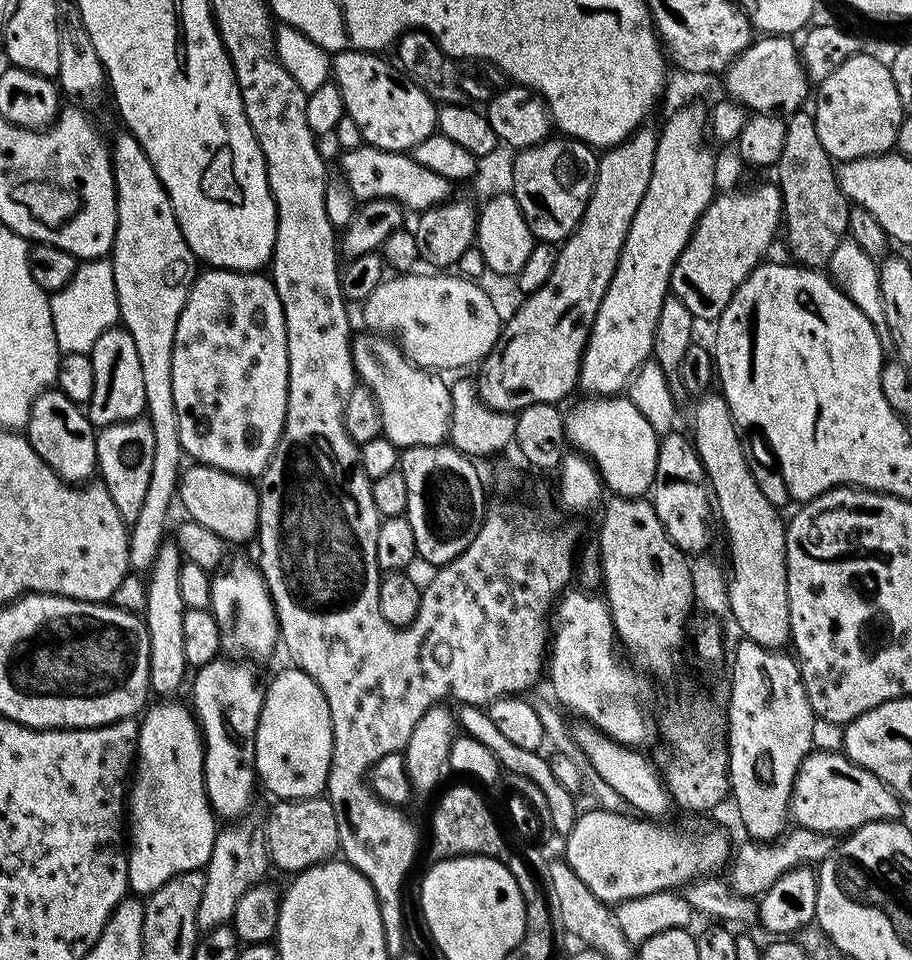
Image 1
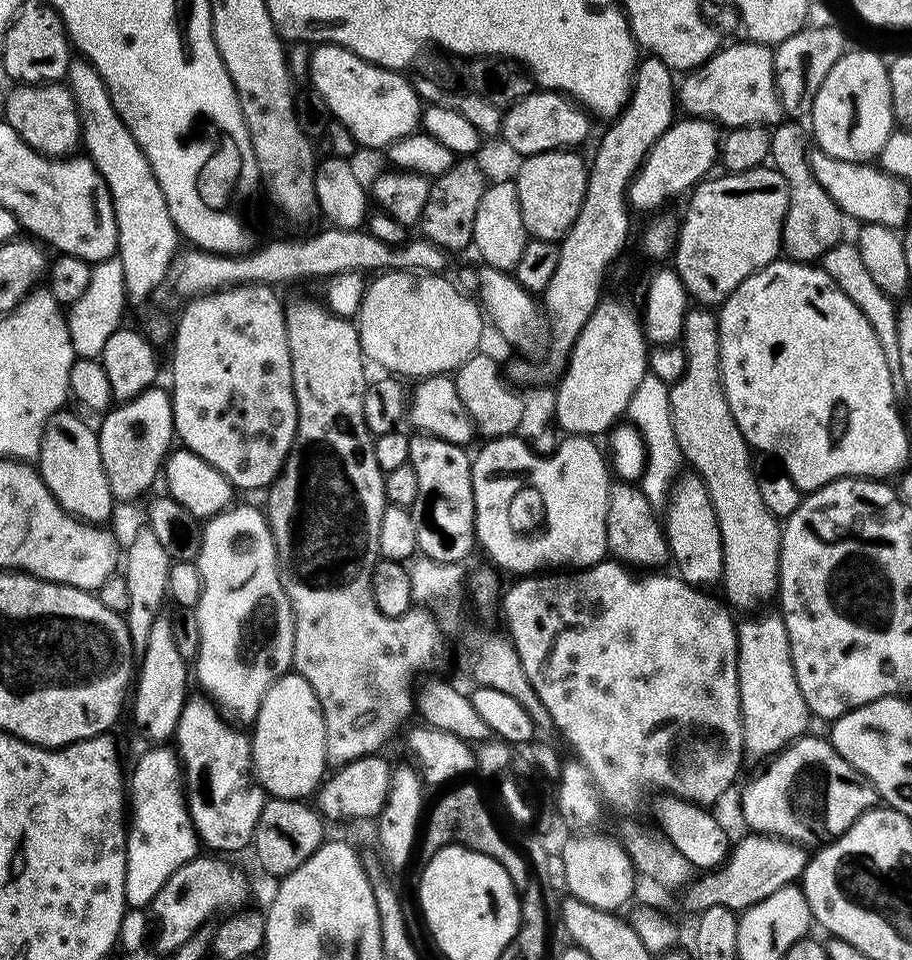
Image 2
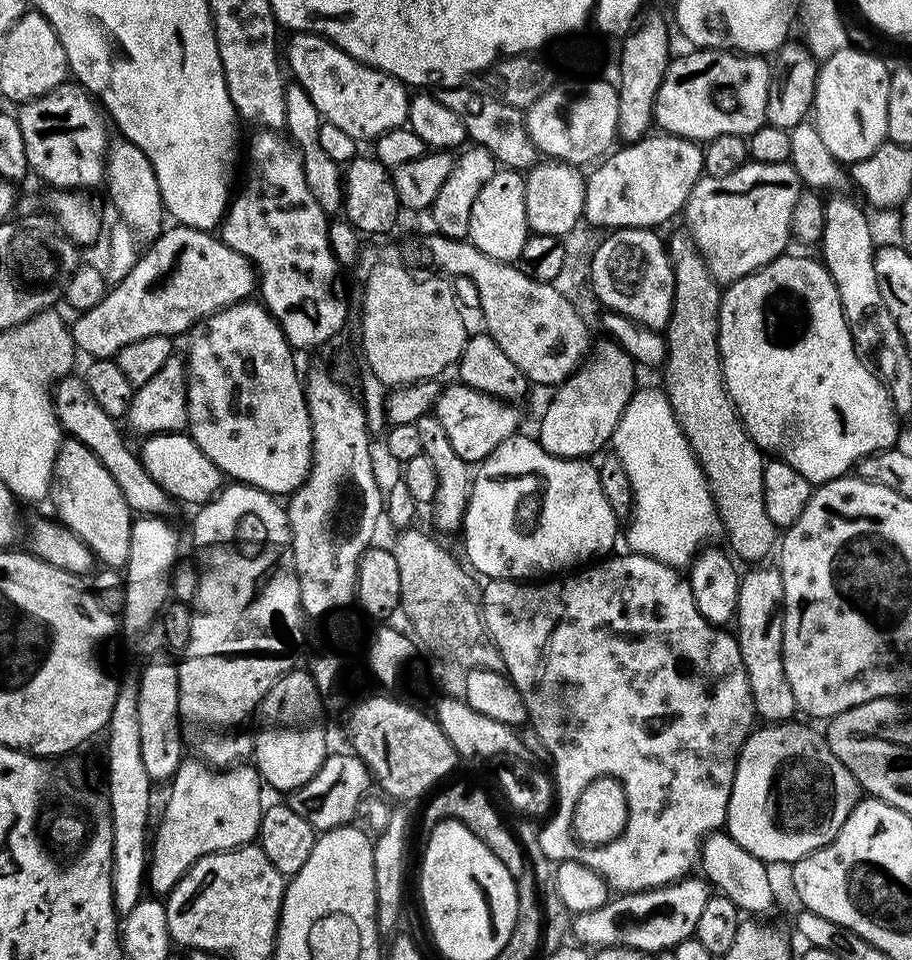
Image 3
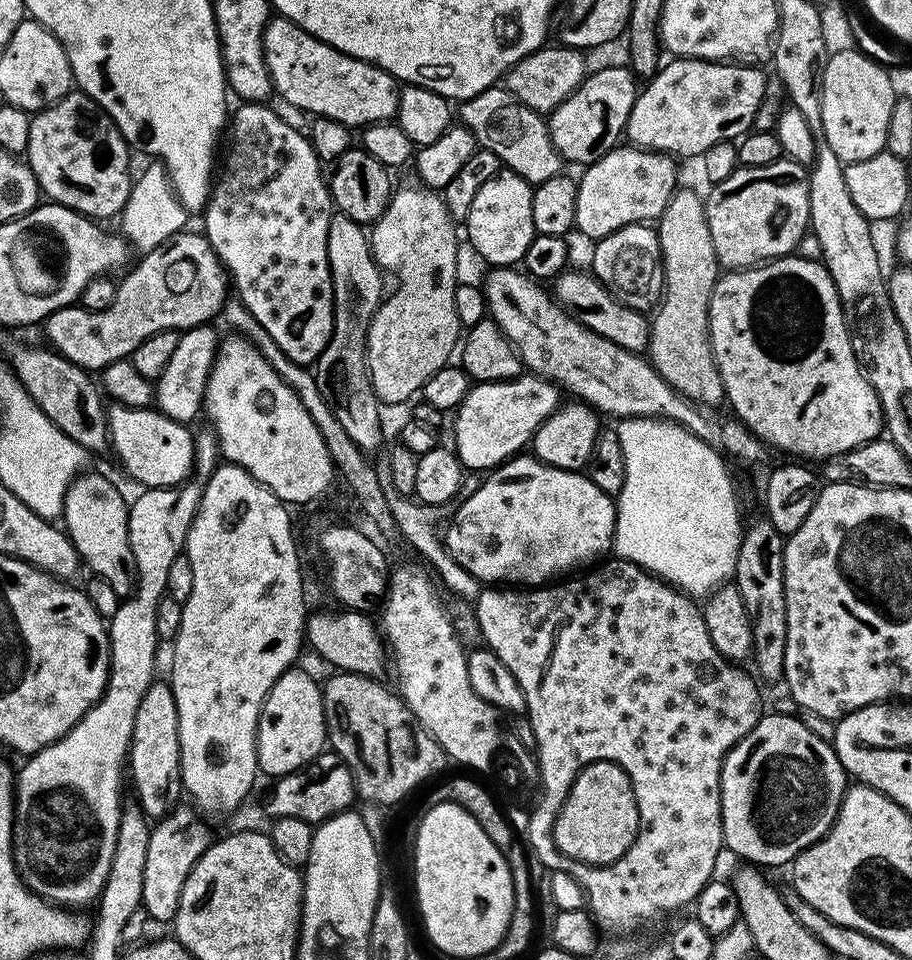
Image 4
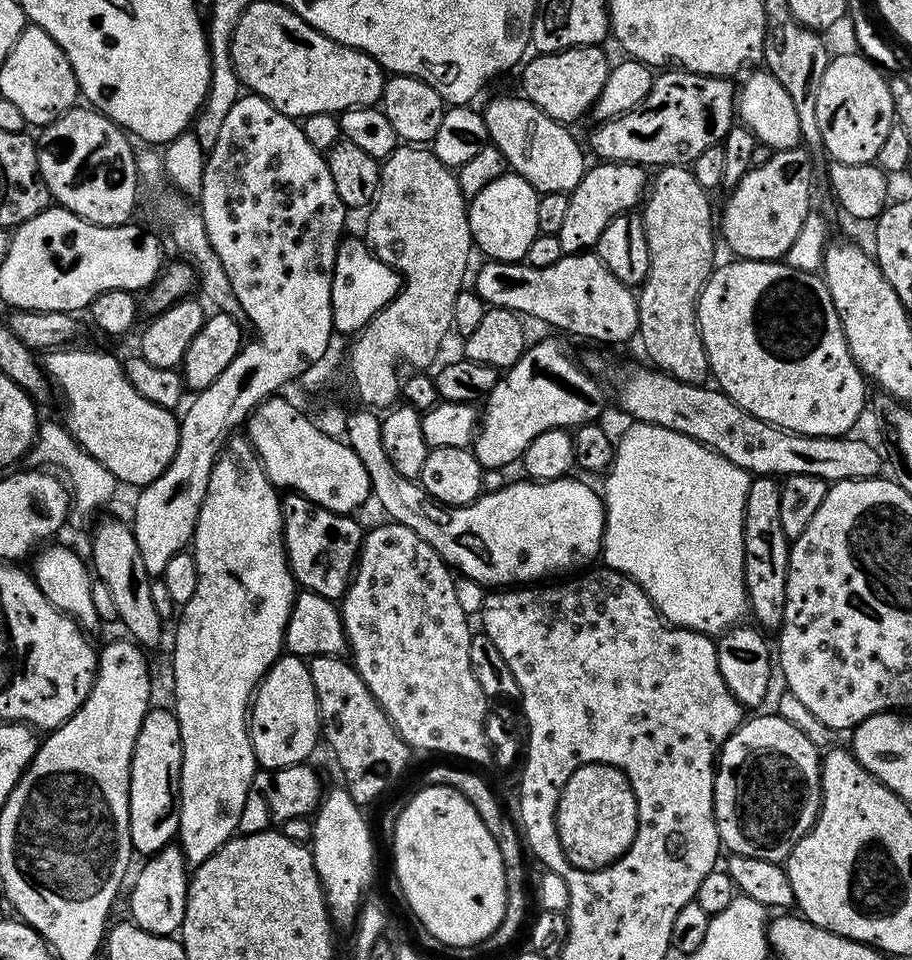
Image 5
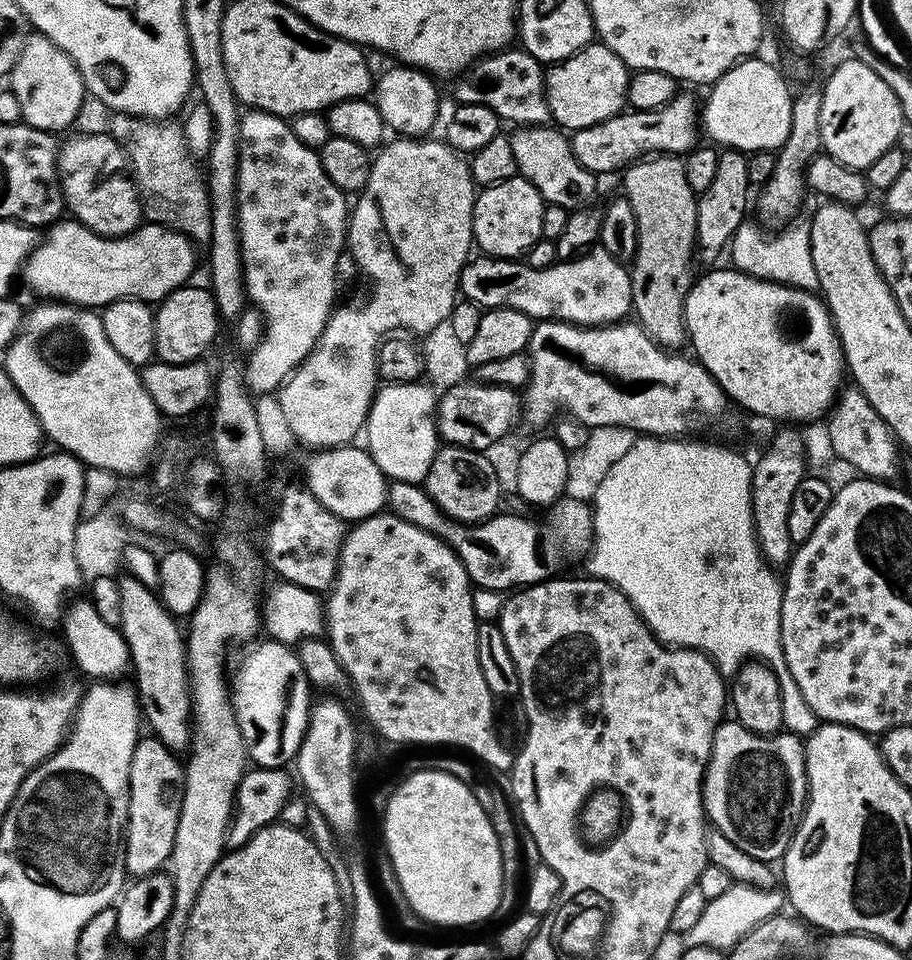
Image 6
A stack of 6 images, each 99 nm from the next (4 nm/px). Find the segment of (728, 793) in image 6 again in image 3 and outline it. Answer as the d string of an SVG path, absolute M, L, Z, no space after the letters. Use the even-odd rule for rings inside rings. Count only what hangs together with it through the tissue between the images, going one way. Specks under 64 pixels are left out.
M772 722L767 726L760 726L764 728L757 727L753 731L747 742L742 746L740 755L736 757L736 773L730 790L730 798L728 799L728 818L726 821L728 835L734 838L734 842L738 842L738 846L742 846L742 850L746 850L750 855L756 856L759 860L763 860L772 866L775 866L775 864L791 866L796 861L809 856L811 852L816 852L819 848L824 848L827 844L830 844L838 834L838 830L842 830L846 818L850 818L854 806L859 804L862 799L862 789L859 782L854 778L854 774L850 774L850 770L846 765L832 753L827 739L821 733L819 736L814 729L796 723Z

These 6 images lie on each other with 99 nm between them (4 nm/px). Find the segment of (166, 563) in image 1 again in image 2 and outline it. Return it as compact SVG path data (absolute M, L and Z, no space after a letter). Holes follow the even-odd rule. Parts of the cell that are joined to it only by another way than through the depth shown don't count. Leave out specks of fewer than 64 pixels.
M167 615L156 617L154 626L150 626L150 638L146 642L144 655L138 660L138 675L134 680L134 691L130 696L130 712L132 708L132 720L136 728L152 740L153 745L160 746L171 741L176 735L178 718L184 709L184 703L188 700L190 689L190 664L178 654L174 646L174 633L171 630L171 622Z

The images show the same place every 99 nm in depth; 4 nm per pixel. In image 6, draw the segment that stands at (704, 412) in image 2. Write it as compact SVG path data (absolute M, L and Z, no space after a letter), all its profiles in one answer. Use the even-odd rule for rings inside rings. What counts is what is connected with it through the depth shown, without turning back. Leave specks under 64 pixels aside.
M652 154L625 167L623 195L627 197L637 220L636 255L630 261L632 274L632 312L644 333L665 350L680 350L686 344L688 328L684 325L684 303L693 286L692 258L697 251L696 203L698 194L686 182L683 159L676 154Z

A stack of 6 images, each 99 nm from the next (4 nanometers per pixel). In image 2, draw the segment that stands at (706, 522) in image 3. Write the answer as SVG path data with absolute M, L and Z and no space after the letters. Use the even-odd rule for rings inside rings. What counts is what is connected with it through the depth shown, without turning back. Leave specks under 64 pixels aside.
M646 375L642 382L638 382L638 390L634 390L634 398L630 398L630 406L626 413L630 424L640 432L645 444L645 466L638 487L644 491L646 498L653 506L660 506L667 501L676 477L681 475L682 457L680 447L674 438L674 426L670 422L670 394L669 384L662 382L662 378Z

